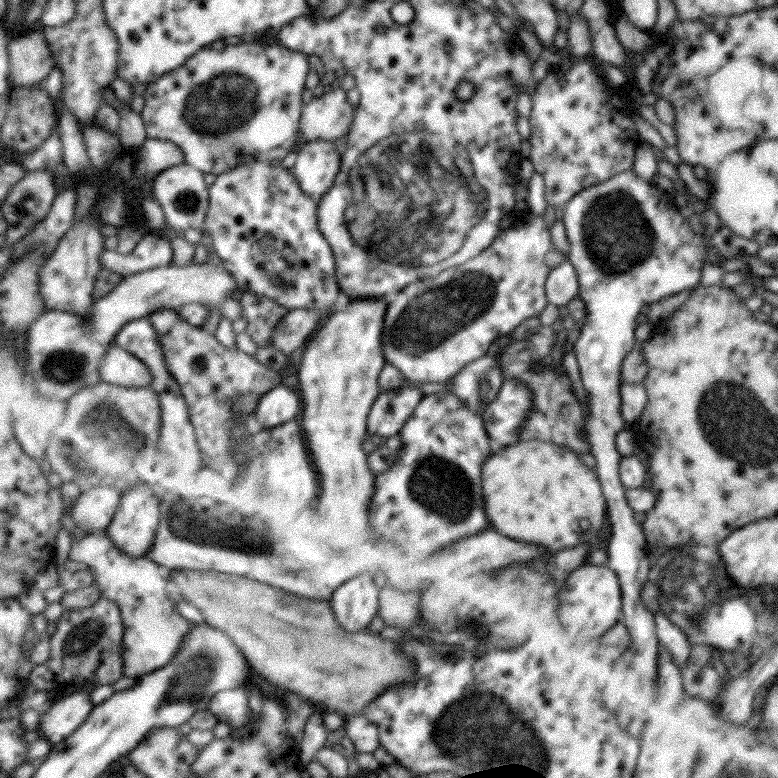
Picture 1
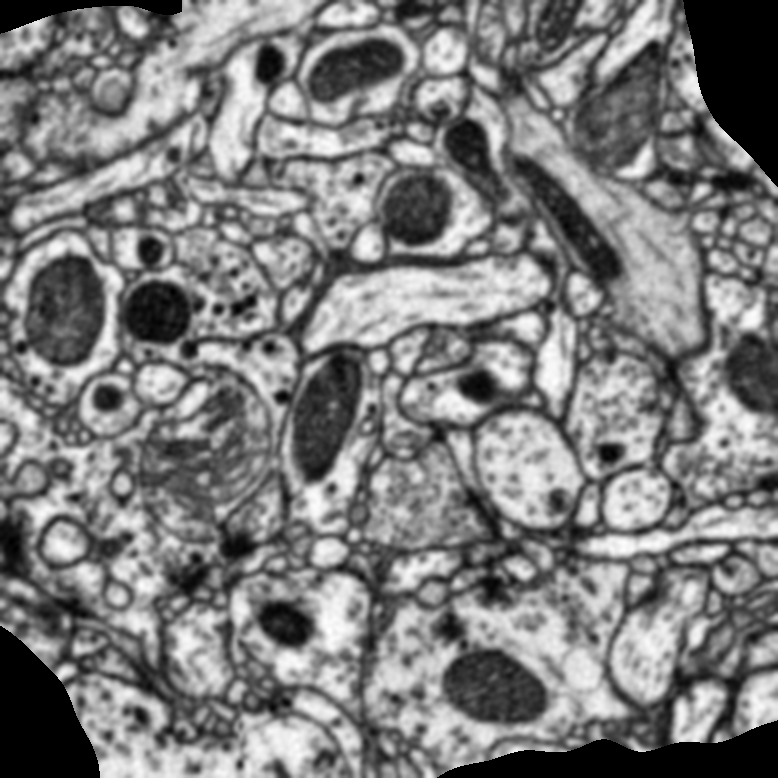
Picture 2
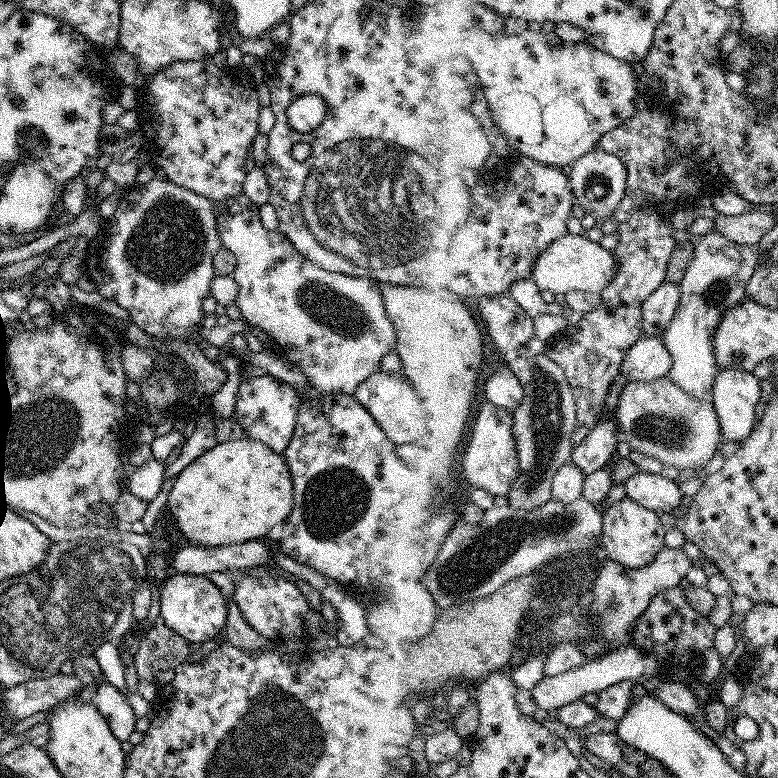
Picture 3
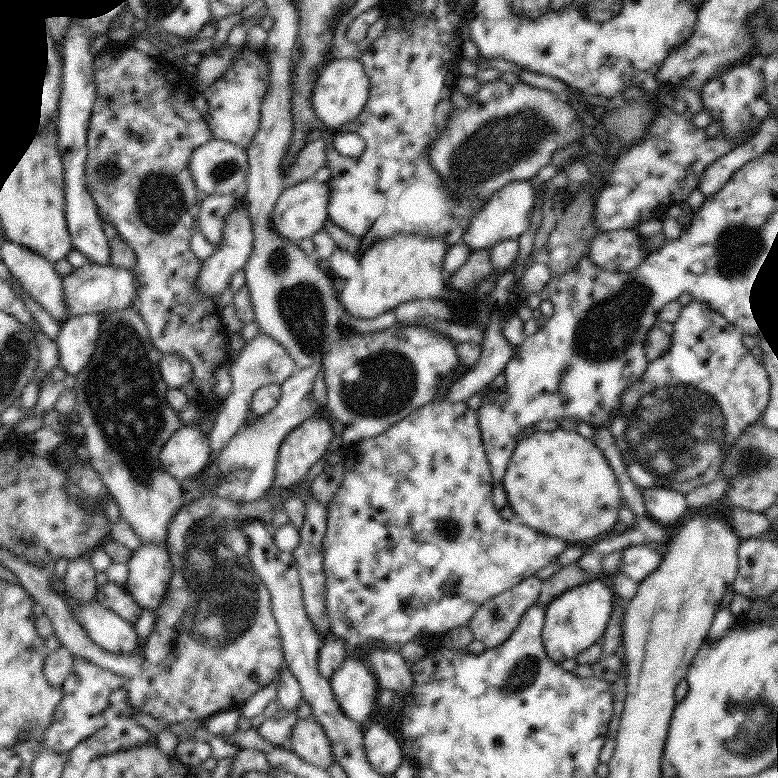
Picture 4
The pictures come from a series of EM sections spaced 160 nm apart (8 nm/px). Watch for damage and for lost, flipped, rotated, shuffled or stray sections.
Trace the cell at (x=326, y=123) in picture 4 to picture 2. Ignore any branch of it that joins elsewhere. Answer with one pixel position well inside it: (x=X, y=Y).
(x=155, y=383)

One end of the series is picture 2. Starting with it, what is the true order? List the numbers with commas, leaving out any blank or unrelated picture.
2, 1, 3, 4

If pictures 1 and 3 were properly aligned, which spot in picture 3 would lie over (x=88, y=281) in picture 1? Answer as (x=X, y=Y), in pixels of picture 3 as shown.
(x=700, y=266)

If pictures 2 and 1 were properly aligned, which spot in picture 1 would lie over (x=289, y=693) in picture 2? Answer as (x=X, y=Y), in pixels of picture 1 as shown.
(x=685, y=216)

